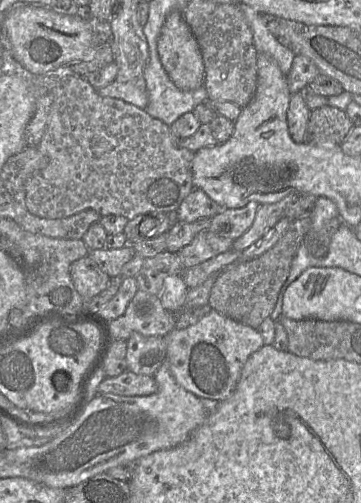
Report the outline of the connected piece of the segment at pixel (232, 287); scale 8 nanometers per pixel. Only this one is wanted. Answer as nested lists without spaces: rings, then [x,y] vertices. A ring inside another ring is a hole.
[[[309,216],[291,222],[280,240],[263,255],[245,262],[228,265],[214,283],[209,297],[209,306],[232,320],[258,329],[273,312],[281,287],[291,269],[292,261],[311,229]]]

